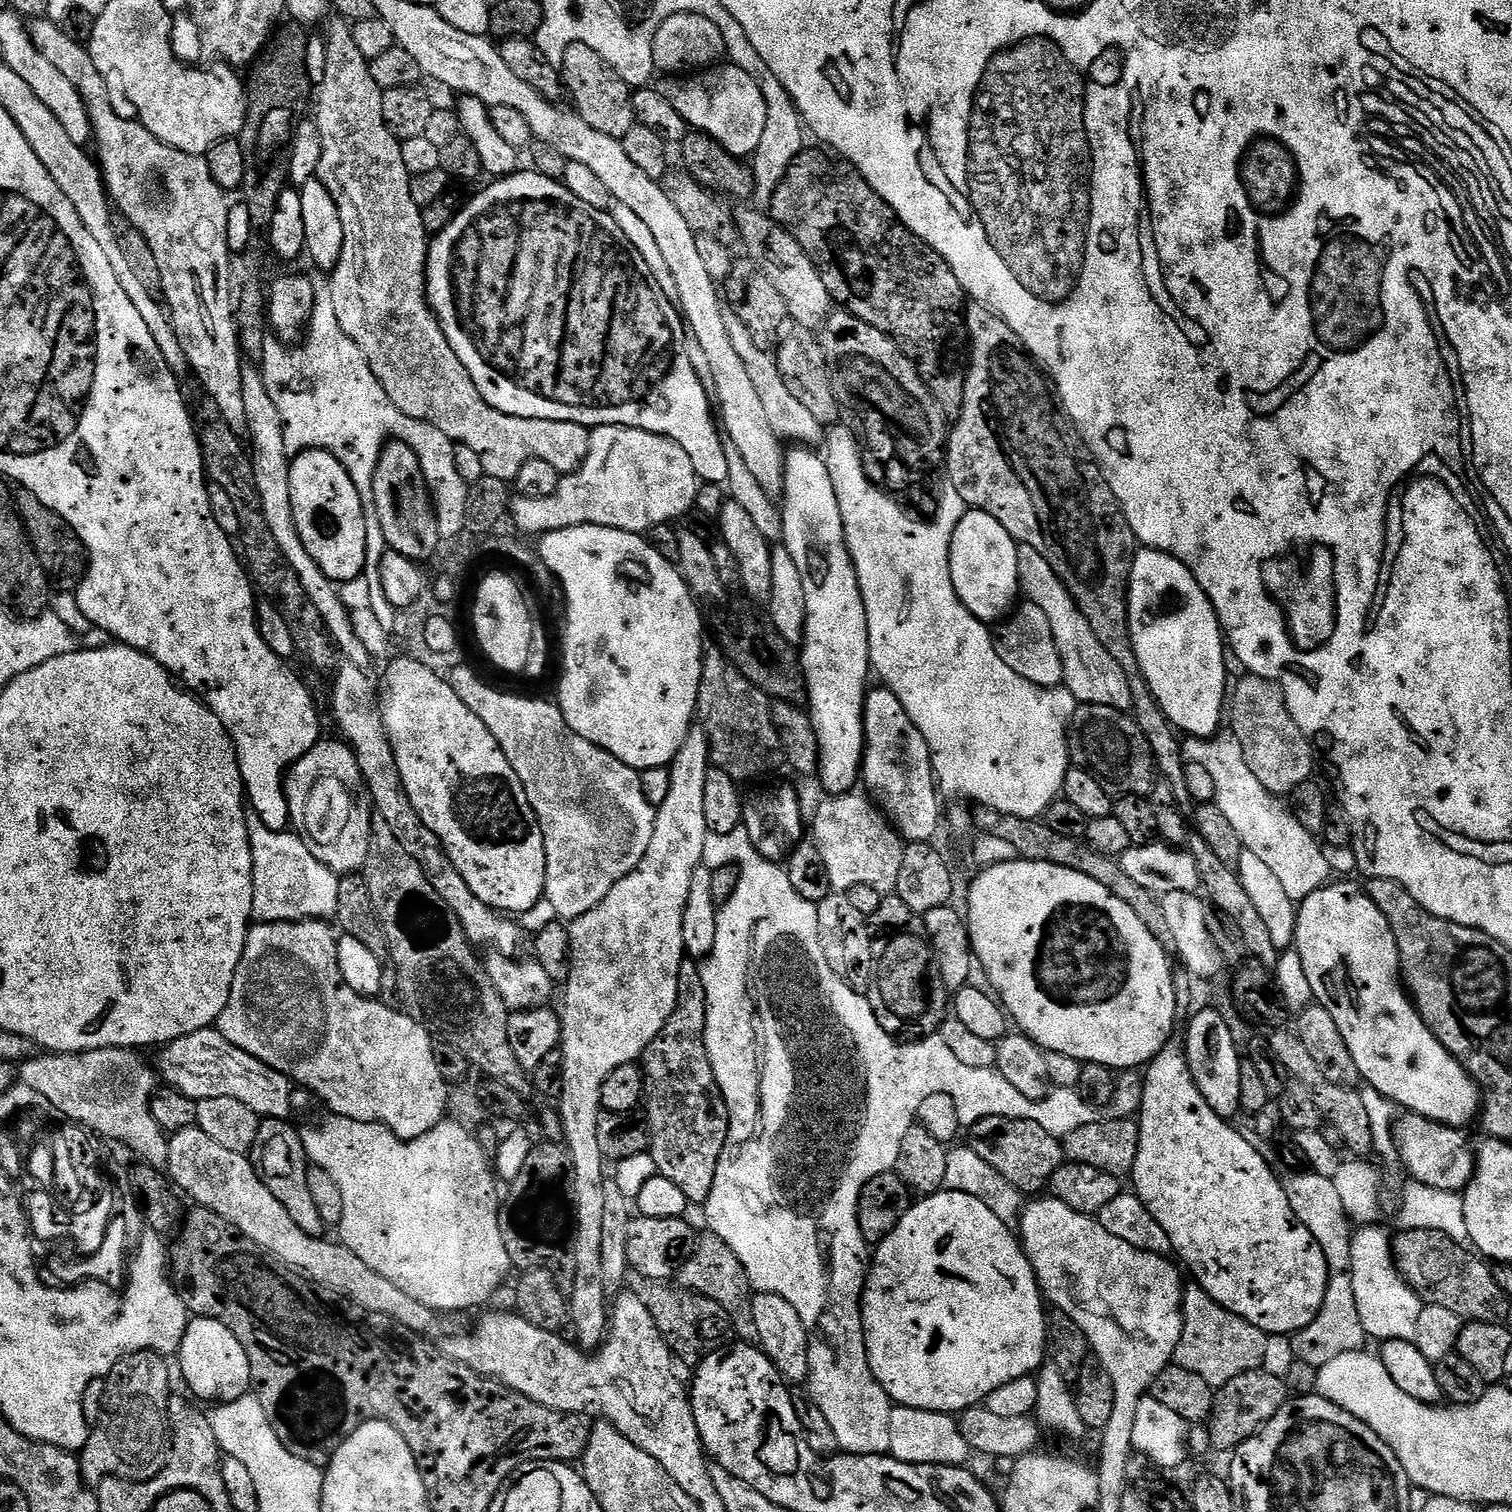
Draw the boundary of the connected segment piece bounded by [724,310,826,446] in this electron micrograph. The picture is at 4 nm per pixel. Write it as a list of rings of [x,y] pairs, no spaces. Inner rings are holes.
[[[731,310],[725,311],[724,322],[726,334],[730,334],[730,342],[734,345],[734,351],[742,358],[742,363],[754,382],[754,390],[758,393],[758,399],[762,401],[762,407],[766,409],[766,419],[770,422],[770,426],[774,426],[774,434],[779,436],[781,441],[795,442],[800,446],[819,445],[826,435],[825,425],[820,424],[818,418],[814,418],[814,414],[810,414],[810,410],[806,410],[806,406],[802,406],[802,402],[798,402],[798,398],[790,394],[790,390],[786,390],[786,382],[782,382],[782,374],[776,365],[775,355],[756,345],[750,330],[746,330],[738,314],[734,314]]]

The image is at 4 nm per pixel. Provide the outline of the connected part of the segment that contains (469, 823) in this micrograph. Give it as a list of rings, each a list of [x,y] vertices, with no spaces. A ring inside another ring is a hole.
[[[408,654],[389,662],[378,695],[384,733],[394,750],[406,794],[424,825],[440,839],[444,853],[458,874],[462,874],[466,886],[486,906],[501,914],[519,914],[534,906],[534,902],[542,899],[546,882],[542,830],[526,798],[526,790],[518,782],[518,774],[514,774],[494,734],[486,730],[486,722],[458,698],[443,675],[427,669]]]

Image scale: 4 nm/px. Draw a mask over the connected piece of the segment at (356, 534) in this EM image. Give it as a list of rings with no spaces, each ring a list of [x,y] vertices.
[[[307,448],[290,460],[290,506],[294,506],[294,526],[298,526],[298,534],[302,538],[302,546],[310,550],[310,558],[322,566],[322,574],[336,581],[337,585],[350,582],[351,579],[364,575],[366,562],[366,518],[362,500],[354,482],[350,482],[350,474],[346,474],[346,466],[321,448]]]

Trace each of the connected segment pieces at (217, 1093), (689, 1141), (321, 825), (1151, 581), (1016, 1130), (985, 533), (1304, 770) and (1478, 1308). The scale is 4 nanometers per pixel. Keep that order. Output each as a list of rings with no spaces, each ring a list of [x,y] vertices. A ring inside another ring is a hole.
[[[203,1028],[194,1034],[170,1041],[159,1049],[160,1068],[158,1076],[169,1088],[174,1088],[193,1101],[206,1098],[238,1098],[246,1102],[250,1110],[261,1118],[291,1121],[296,1104],[306,1099],[305,1093],[298,1090],[290,1077],[258,1062],[246,1050],[238,1050],[215,1028]]]
[[[686,958],[680,967],[676,1008],[654,1042],[646,1046],[642,1057],[642,1112],[648,1115],[650,1155],[657,1173],[670,1178],[692,1206],[703,1206],[708,1201],[718,1158],[722,1158],[722,1146],[728,1137],[728,1107],[706,1054],[705,1026],[706,990],[702,986],[700,968],[695,959]]]
[[[321,739],[306,754],[302,754],[302,758],[290,765],[284,781],[284,793],[288,799],[291,827],[303,837],[310,854],[314,854],[314,858],[318,858],[318,862],[322,862],[322,866],[331,872],[356,874],[363,869],[366,854],[370,850],[374,805],[368,795],[368,785],[358,770],[356,755],[347,744],[336,740]]]
[[[1146,547],[1133,555],[1132,574],[1128,577],[1128,629],[1132,635],[1136,668],[1152,691],[1156,705],[1177,733],[1185,737],[1212,737],[1219,733],[1222,728],[1220,715],[1226,712],[1226,689],[1229,687],[1228,668],[1224,665],[1226,637],[1206,590],[1202,590],[1198,578],[1194,578],[1181,560]]]
[[[1002,1116],[984,1117],[972,1125],[970,1133],[970,1147],[974,1154],[978,1154],[982,1162],[990,1162],[992,1169],[1002,1174],[1002,1178],[1006,1178],[1006,1182],[1010,1182],[1010,1186],[1017,1188],[1021,1194],[1043,1193],[1049,1178],[1066,1160],[1063,1143],[1042,1130],[1034,1121]]]
[[[965,511],[952,535],[948,561],[954,590],[974,618],[999,622],[1009,615],[1021,595],[1018,545],[1013,536],[1006,534],[1006,526],[998,518],[990,518],[985,512]]]
[[[1244,674],[1234,688],[1235,684],[1230,692],[1230,731],[1237,736],[1242,746],[1249,770],[1273,796],[1291,797],[1292,791],[1302,786],[1302,782],[1313,779],[1312,741],[1305,738],[1302,730],[1298,730],[1282,690],[1275,682],[1261,676]]]
[[[1421,1228],[1399,1229],[1400,1233],[1391,1237],[1392,1260],[1401,1278],[1409,1284],[1424,1304],[1446,1306],[1446,1310],[1454,1310],[1462,1318],[1469,1321],[1483,1320],[1489,1315],[1488,1311],[1496,1304],[1496,1296],[1501,1295],[1500,1287],[1496,1285],[1496,1273],[1471,1247],[1465,1246],[1459,1240],[1451,1240],[1438,1230],[1422,1230]]]

